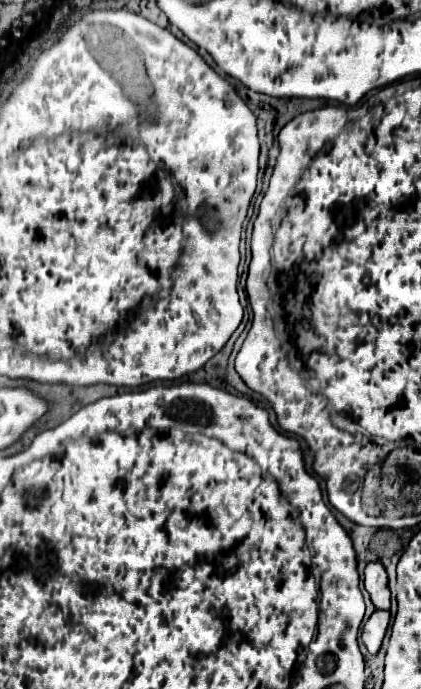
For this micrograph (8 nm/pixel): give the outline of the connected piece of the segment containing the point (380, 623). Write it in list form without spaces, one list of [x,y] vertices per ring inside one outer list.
[[[375,610],[373,616],[365,622],[365,626],[361,630],[361,640],[367,646],[369,654],[379,652],[385,632],[387,632],[387,626],[389,626],[389,612],[383,612],[383,610]]]

